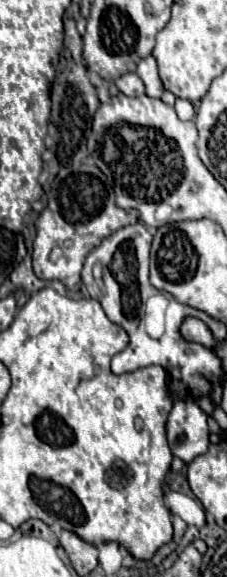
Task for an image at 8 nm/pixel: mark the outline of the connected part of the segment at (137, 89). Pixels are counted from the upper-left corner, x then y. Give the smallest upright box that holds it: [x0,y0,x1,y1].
[115,73,145,97]

